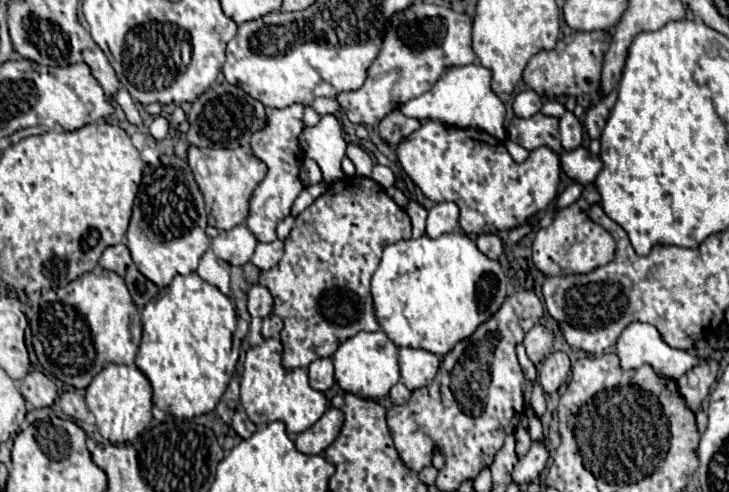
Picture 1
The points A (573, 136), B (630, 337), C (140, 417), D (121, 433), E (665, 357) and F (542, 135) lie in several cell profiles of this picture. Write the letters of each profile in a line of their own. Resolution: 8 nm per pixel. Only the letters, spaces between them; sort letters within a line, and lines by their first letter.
A
B E
C D
F

